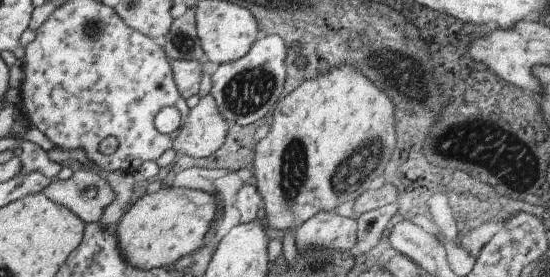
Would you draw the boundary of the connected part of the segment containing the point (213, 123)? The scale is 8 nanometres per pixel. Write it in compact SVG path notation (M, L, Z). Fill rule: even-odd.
M210 93L201 98L196 107L189 110L187 121L177 131L173 149L181 155L206 159L221 149L231 123L219 115Z

